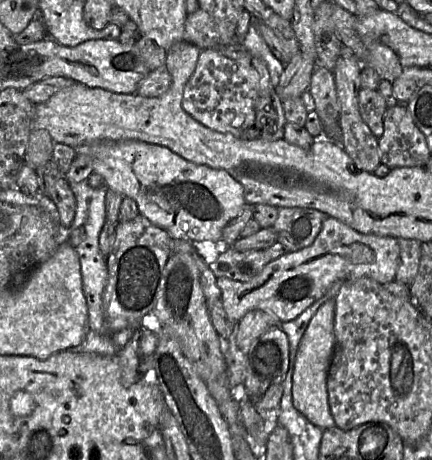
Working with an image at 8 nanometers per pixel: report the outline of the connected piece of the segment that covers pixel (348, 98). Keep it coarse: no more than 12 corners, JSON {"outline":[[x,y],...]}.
{"outline":[[342,45],[333,70],[341,147],[373,173],[378,138],[358,107],[362,63]]}

